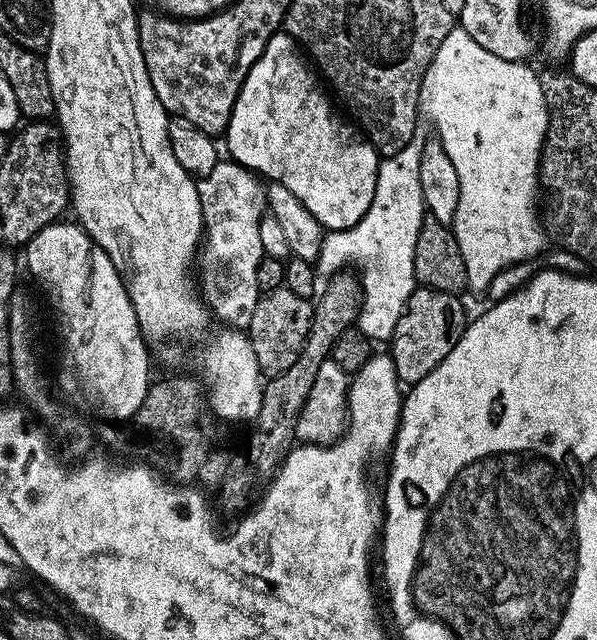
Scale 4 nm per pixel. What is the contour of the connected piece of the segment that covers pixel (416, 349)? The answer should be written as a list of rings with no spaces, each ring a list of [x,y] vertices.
[[[417,287],[405,304],[405,309],[399,315],[398,322],[391,338],[391,356],[395,363],[398,381],[412,387],[422,381],[428,373],[455,347],[455,343],[465,331],[467,316],[461,306],[460,296],[452,293],[440,293],[434,289]]]

